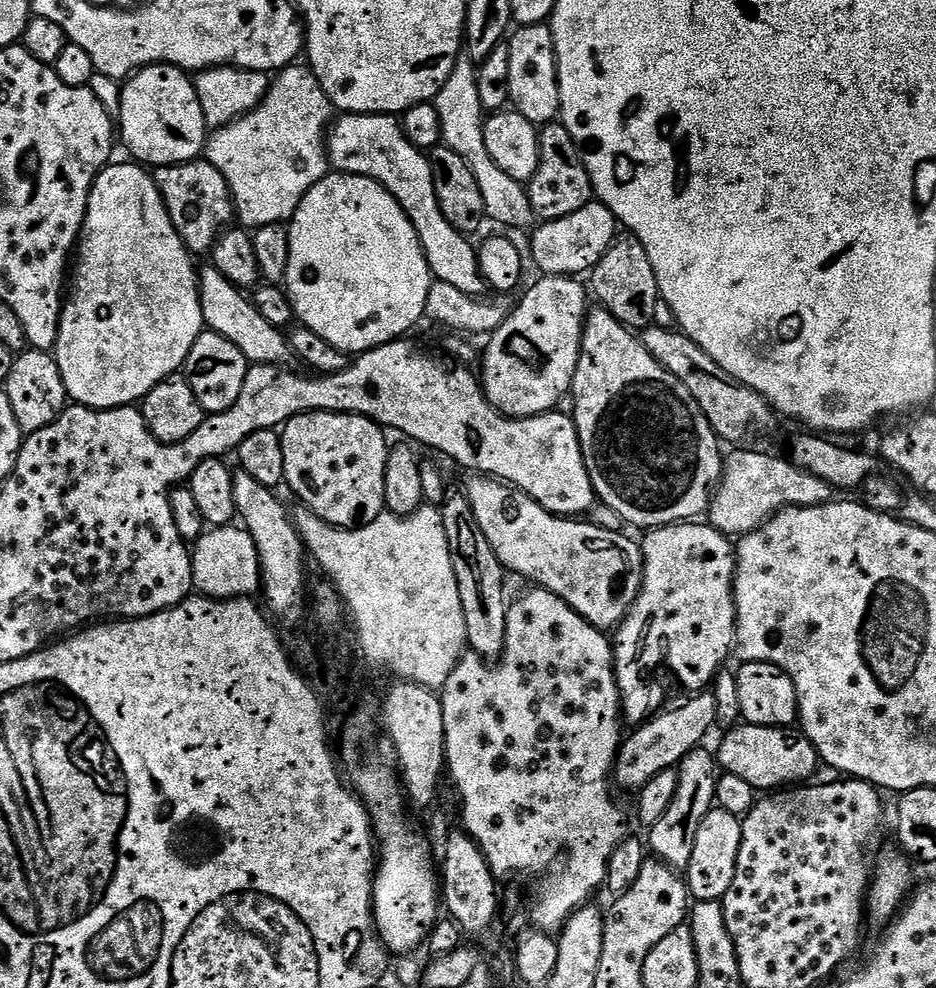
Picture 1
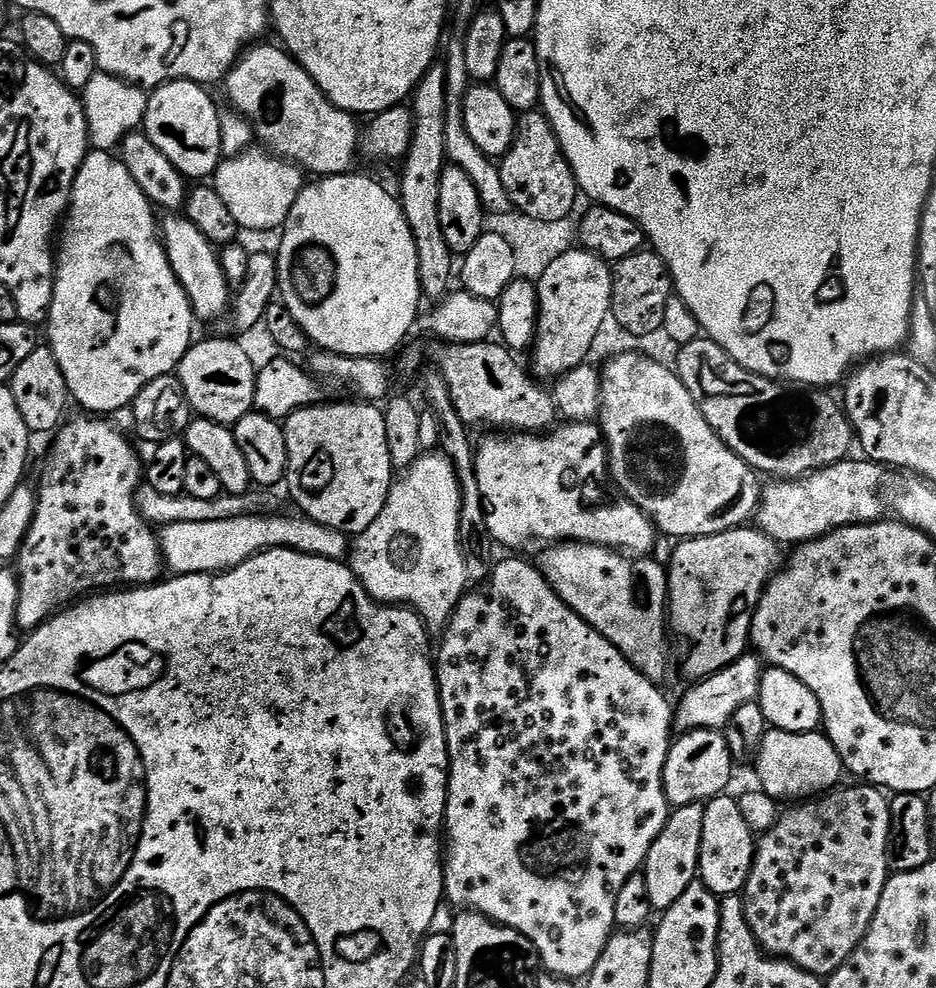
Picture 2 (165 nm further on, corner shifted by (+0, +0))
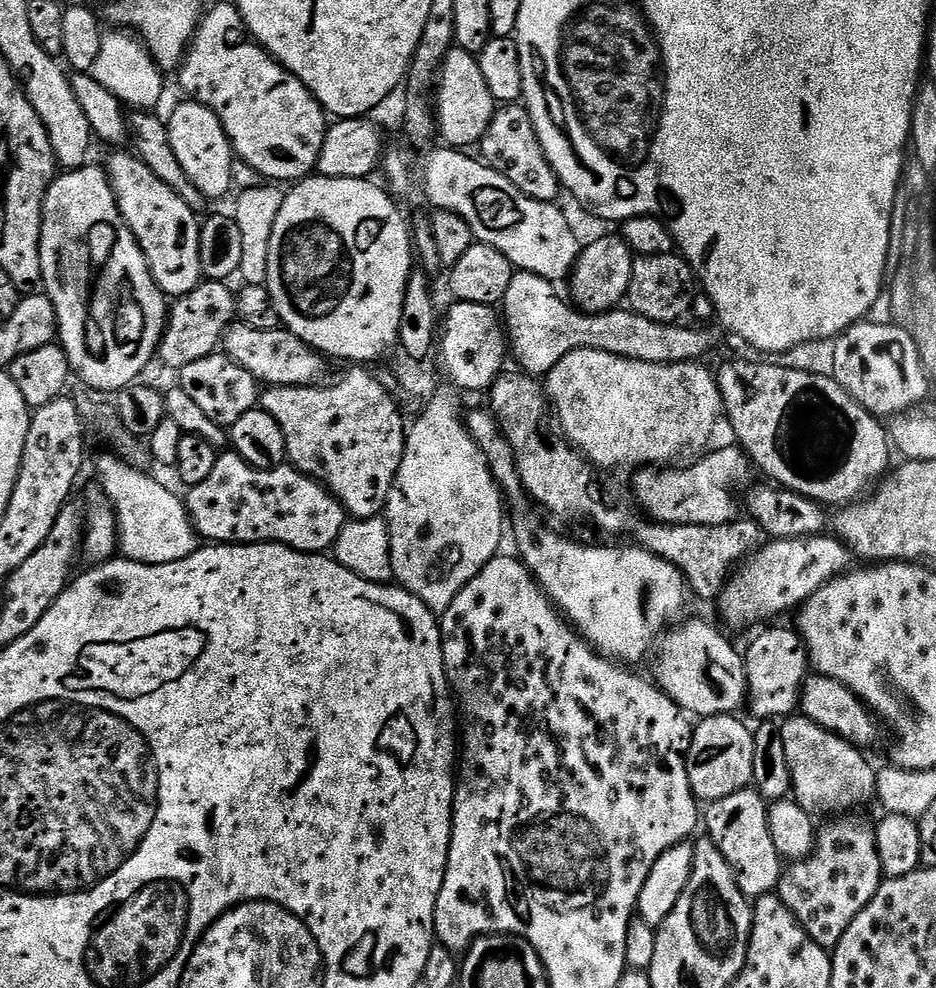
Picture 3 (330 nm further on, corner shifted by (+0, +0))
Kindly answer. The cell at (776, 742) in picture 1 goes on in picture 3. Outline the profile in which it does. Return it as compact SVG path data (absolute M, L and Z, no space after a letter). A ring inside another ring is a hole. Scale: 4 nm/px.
M803 714L793 715L780 724L782 746L786 746L786 762L792 779L791 795L798 806L813 818L848 814L859 804L872 800L876 795L877 769L868 765L865 753L854 744L832 732L827 732Z

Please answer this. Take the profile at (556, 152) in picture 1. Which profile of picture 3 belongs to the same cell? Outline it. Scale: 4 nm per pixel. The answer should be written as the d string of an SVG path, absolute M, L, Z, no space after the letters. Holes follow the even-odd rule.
M523 103L500 104L496 109L492 121L486 126L484 137L478 145L479 159L489 164L502 178L510 178L522 194L534 198L538 202L553 203L561 195L562 185L546 154L542 150L542 142L538 142L538 134L534 130L534 122L530 118L528 109Z

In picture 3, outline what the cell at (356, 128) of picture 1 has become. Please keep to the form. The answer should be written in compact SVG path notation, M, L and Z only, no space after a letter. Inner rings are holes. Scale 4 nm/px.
M235 3L216 4L201 15L178 75L183 95L205 104L220 119L224 133L232 142L233 153L262 177L272 182L299 182L315 169L322 152L326 113L297 76L287 72L265 48L250 39Z

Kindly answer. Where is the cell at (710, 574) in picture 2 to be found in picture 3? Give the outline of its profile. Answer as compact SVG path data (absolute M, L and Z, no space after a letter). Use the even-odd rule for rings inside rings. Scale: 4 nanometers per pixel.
M832 534L799 536L793 540L773 539L768 543L757 548L729 575L728 582L718 597L718 605L720 604L720 612L724 615L725 622L733 624L736 628L756 624L767 616L780 616L791 608L792 611L799 609L800 605L810 599L822 586L826 586L836 576L843 576L854 564L852 551Z

